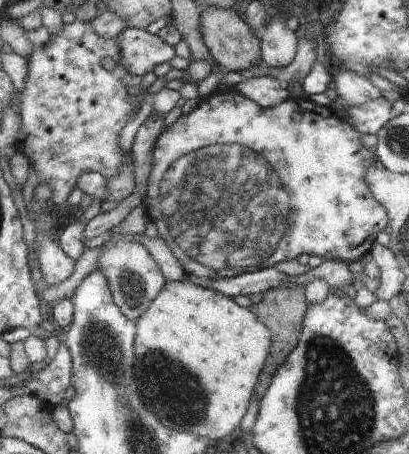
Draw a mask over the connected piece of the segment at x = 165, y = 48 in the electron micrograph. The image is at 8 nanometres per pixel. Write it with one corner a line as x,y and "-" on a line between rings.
139,28
124,29
116,37
120,42
123,63
128,73
145,77
155,65
169,63
177,51
157,35

